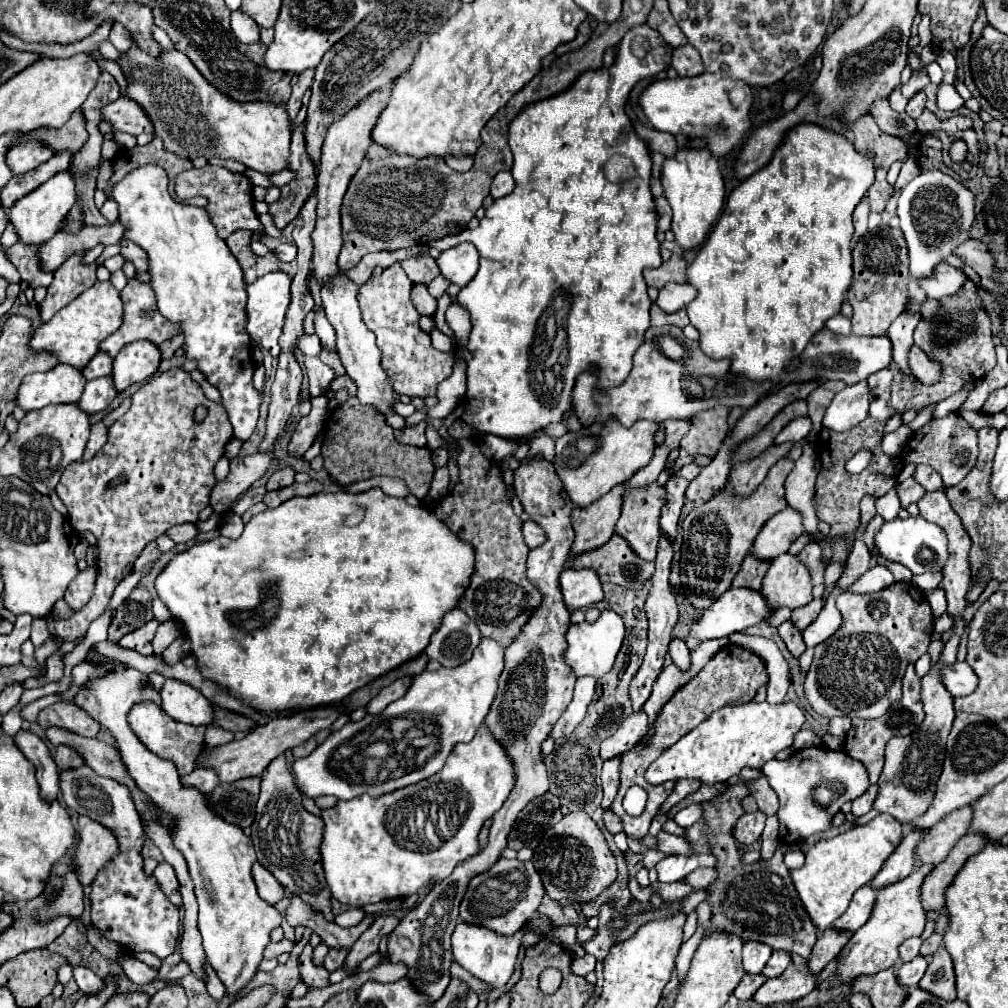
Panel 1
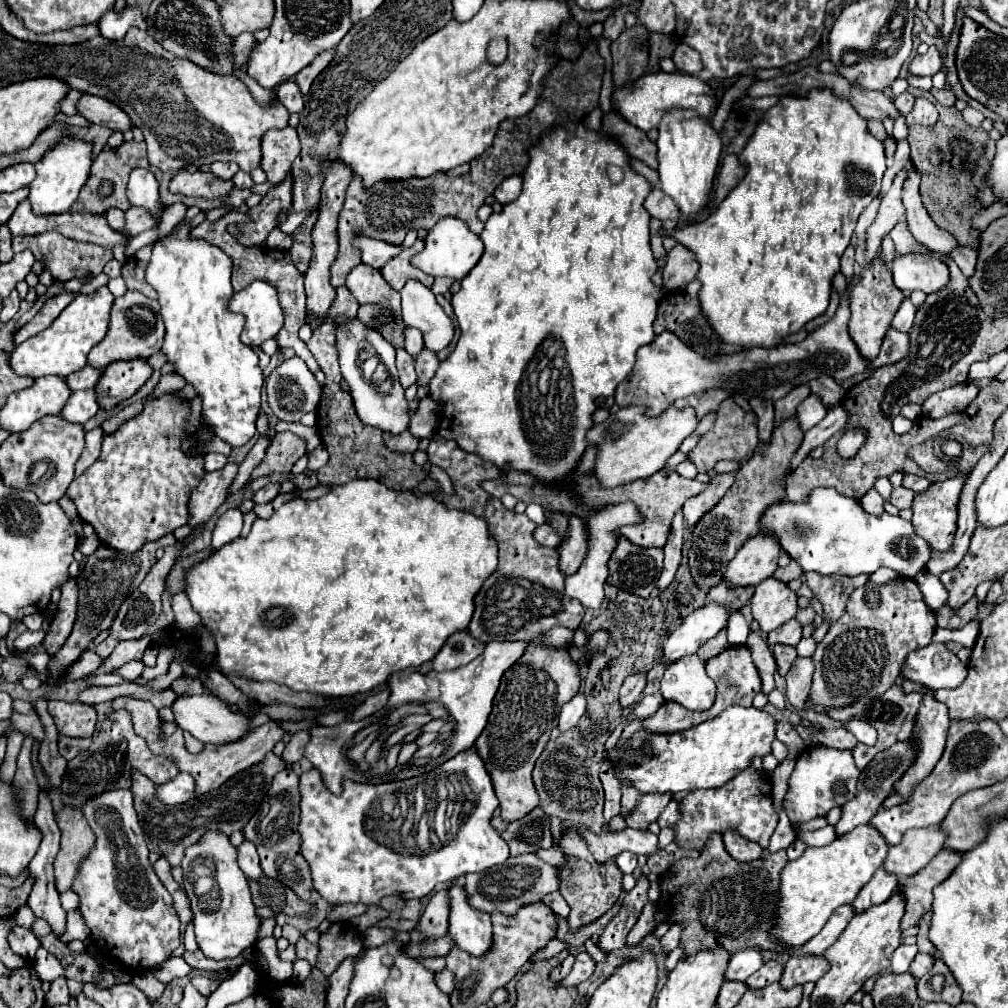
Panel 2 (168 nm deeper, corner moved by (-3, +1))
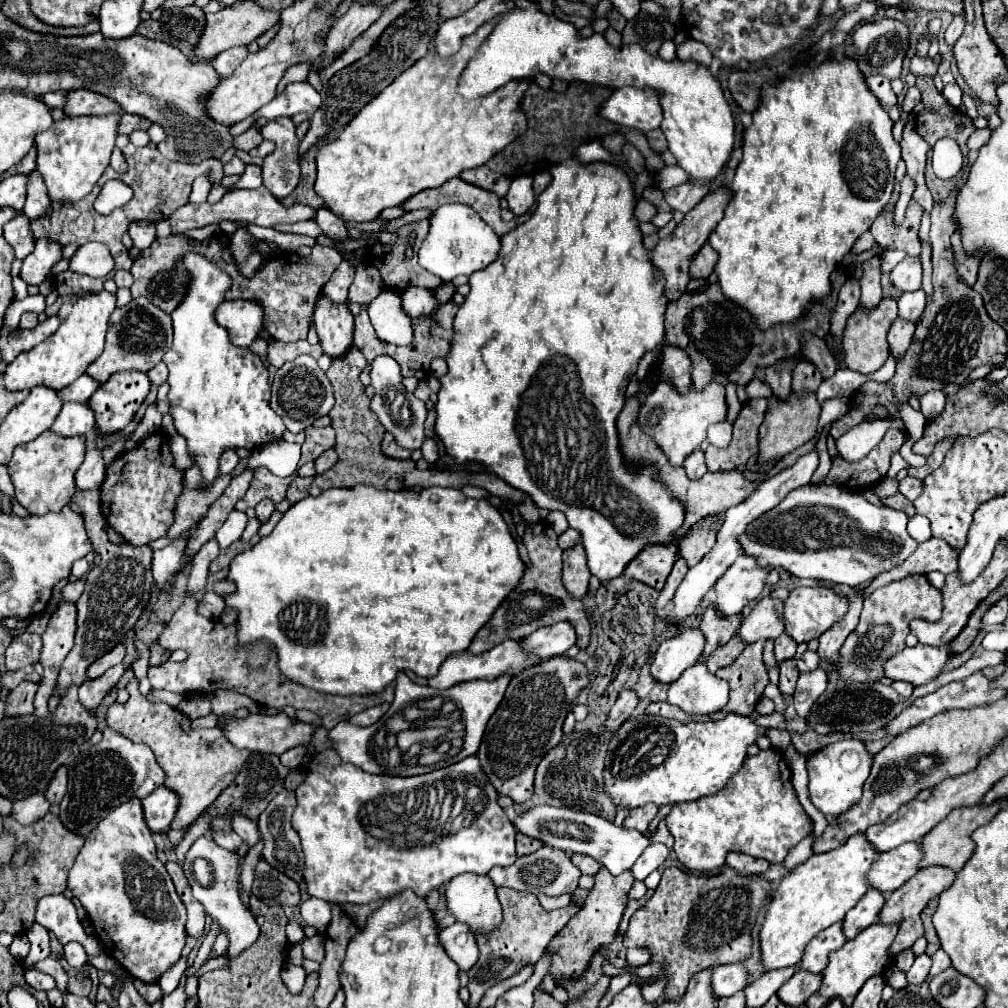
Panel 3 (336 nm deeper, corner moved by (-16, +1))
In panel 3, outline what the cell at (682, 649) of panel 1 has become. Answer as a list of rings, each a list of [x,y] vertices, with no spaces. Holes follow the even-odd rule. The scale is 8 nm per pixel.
[[[698,662],[670,684],[668,702],[688,714],[714,714],[728,702],[728,682],[710,674],[706,664]]]

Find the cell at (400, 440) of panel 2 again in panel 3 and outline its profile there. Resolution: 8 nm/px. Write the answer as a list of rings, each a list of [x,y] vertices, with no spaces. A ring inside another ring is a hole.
[[[384,434],[382,446],[384,446],[384,454],[388,454],[388,456],[392,456],[392,458],[410,458],[410,454],[412,454],[412,452],[408,452],[408,450],[400,448],[400,446],[396,444],[396,440],[394,440],[392,434]]]

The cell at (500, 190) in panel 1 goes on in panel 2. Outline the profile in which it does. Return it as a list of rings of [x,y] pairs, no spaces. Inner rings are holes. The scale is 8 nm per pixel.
[[[509,176],[503,180],[503,184],[495,190],[493,196],[501,206],[505,206],[513,202],[519,196],[519,192],[521,192],[521,176]]]

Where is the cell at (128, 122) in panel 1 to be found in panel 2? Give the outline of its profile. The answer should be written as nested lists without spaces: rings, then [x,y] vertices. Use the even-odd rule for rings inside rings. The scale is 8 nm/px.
[[[91,94],[81,96],[77,102],[77,114],[81,114],[83,118],[87,118],[93,124],[101,124],[111,130],[125,132],[125,130],[133,128],[129,116],[125,112],[121,112],[119,106],[111,104],[109,100],[103,100],[99,96],[91,96]]]

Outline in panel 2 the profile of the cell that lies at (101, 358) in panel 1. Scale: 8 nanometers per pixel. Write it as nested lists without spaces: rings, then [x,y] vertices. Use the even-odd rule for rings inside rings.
[[[85,366],[79,372],[69,374],[65,380],[67,380],[67,386],[71,388],[71,392],[77,392],[77,390],[89,390],[89,388],[93,388],[99,378],[101,378],[101,370]]]

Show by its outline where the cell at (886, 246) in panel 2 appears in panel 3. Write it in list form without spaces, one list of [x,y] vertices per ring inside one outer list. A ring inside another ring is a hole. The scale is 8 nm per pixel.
[[[885,274],[882,276],[881,285],[882,285],[883,298],[892,297],[896,298],[897,300],[902,295],[902,292],[900,292],[897,288],[895,288],[891,283],[889,274]]]

